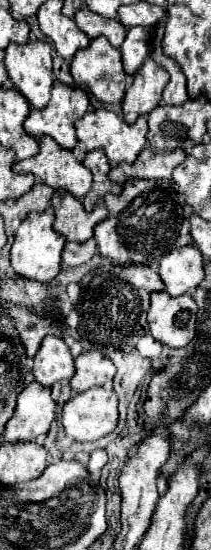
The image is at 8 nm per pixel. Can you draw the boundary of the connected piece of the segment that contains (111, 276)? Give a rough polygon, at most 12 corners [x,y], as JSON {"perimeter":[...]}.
{"perimeter":[[149,266],[87,272],[75,312],[95,348],[133,350],[147,334]]}

